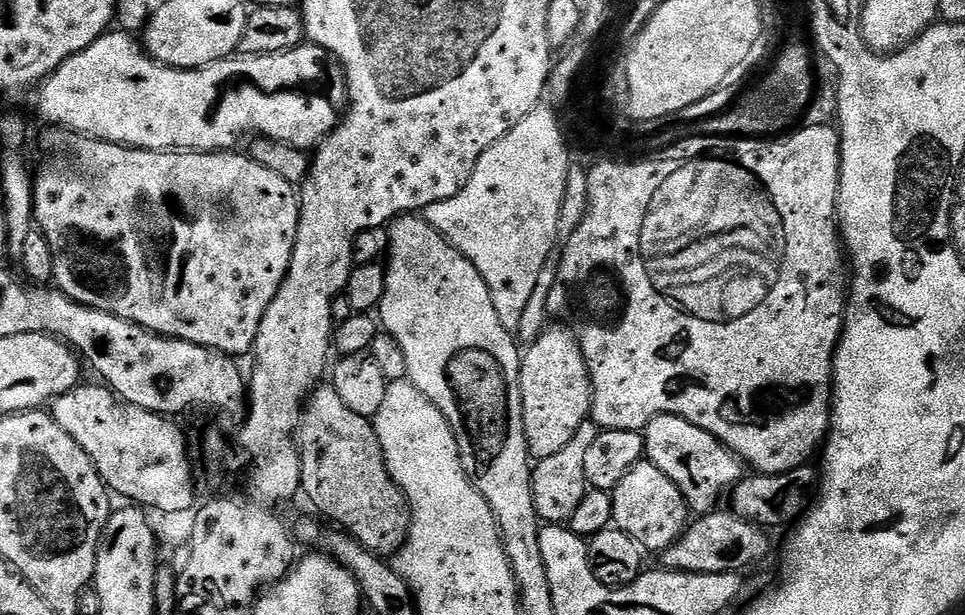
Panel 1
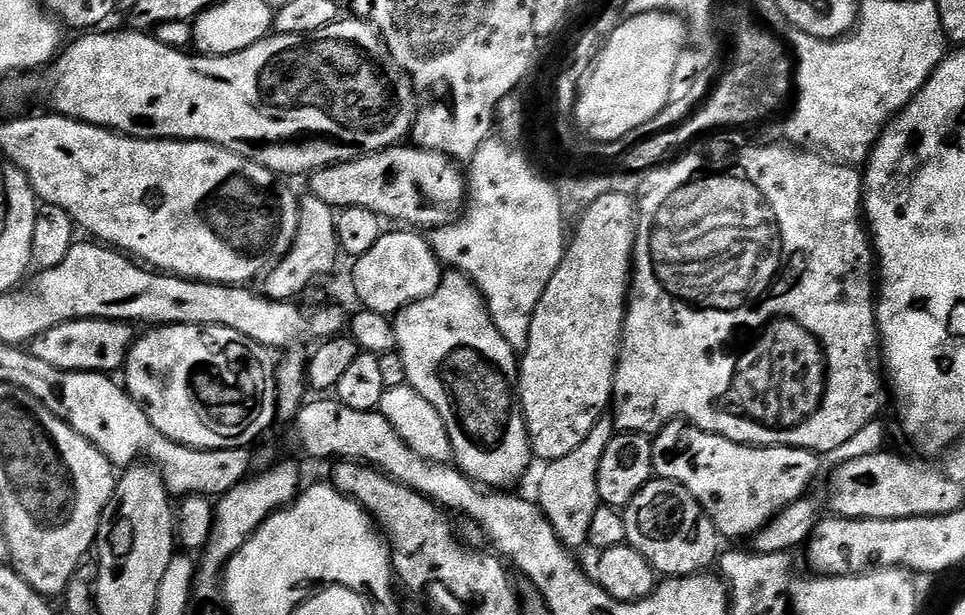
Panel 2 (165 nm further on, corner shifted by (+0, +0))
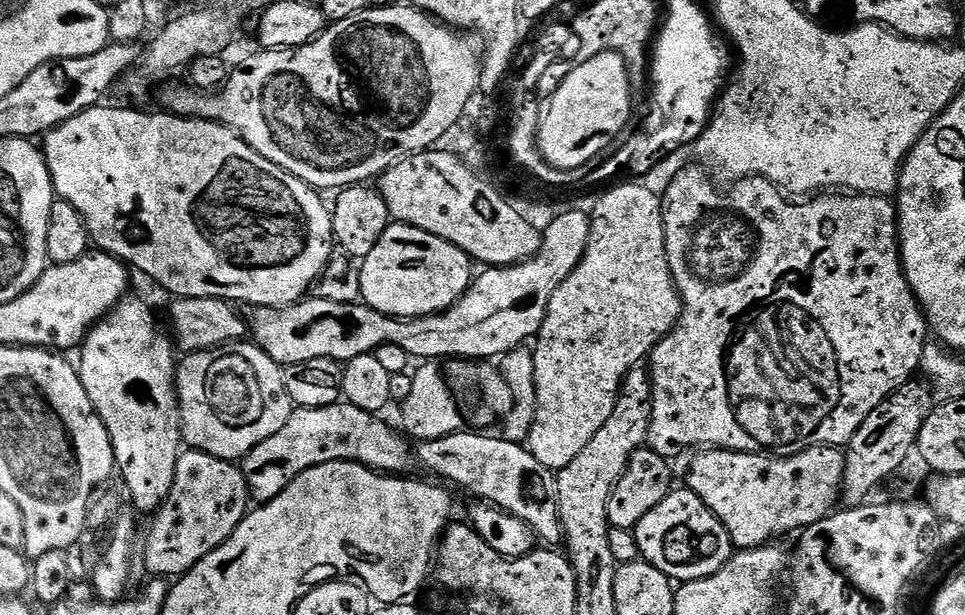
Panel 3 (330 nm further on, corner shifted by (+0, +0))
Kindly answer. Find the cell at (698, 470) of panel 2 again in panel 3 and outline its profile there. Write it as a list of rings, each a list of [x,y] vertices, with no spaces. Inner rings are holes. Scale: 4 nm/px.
[[[710,448],[693,456],[687,487],[710,506],[740,550],[763,548],[787,532],[817,524],[832,515],[842,496],[845,453],[840,448],[808,448],[793,456]]]

